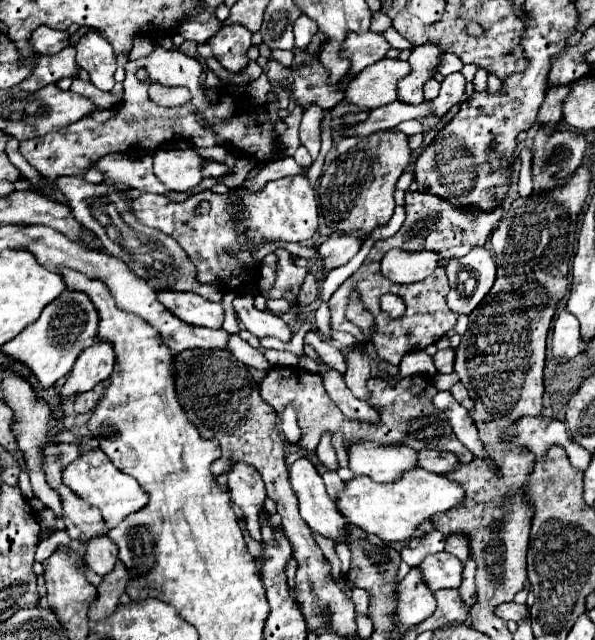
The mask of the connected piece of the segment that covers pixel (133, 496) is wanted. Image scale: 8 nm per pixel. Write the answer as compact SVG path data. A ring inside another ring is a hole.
M100 449L82 453L76 461L72 461L64 469L62 479L64 479L64 485L68 485L80 499L84 499L90 505L98 507L104 521L110 527L116 527L130 513L136 513L136 511L144 509L148 505L148 493L140 487L140 483L134 477L130 477L130 475L122 473L120 469L116 469L114 463Z

